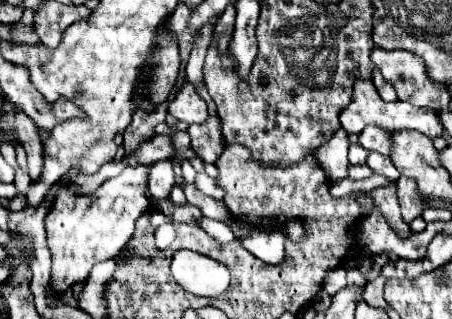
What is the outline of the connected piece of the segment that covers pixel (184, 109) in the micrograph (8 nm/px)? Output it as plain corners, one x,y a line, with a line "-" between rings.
190,82
182,84
176,98
170,102
168,112
186,124
202,124
208,116
206,102
196,94
196,88

